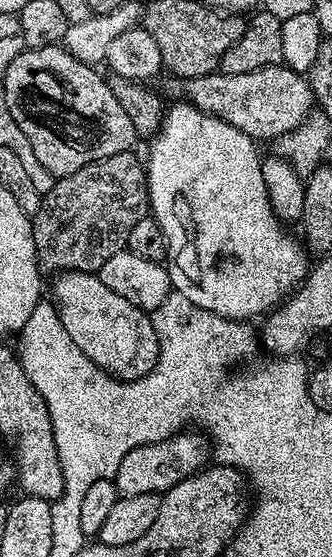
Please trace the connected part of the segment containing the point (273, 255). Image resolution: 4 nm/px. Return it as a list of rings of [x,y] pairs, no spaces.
[[[180,102],[181,104],[169,104],[165,119],[162,123],[161,129],[157,132],[157,135],[152,137],[148,141],[149,144],[149,160],[144,161],[145,166],[145,175],[149,177],[149,212],[151,213],[154,220],[157,221],[157,225],[159,226],[159,230],[163,230],[163,234],[165,235],[165,254],[167,257],[167,271],[169,274],[169,282],[173,292],[178,292],[179,294],[183,294],[183,298],[187,298],[191,302],[195,302],[195,306],[199,306],[203,310],[207,310],[208,312],[214,312],[215,314],[219,314],[223,318],[227,318],[228,320],[239,320],[244,321],[246,318],[253,318],[249,316],[258,316],[258,318],[264,317],[266,314],[274,311],[300,285],[301,281],[305,279],[309,274],[309,269],[311,267],[311,256],[307,251],[306,245],[302,243],[300,239],[297,240],[293,236],[288,236],[285,233],[286,225],[282,223],[282,221],[278,220],[277,215],[275,214],[275,210],[271,206],[271,202],[269,201],[269,195],[267,194],[267,190],[265,189],[265,183],[263,182],[263,170],[261,169],[261,161],[262,157],[260,155],[257,156],[257,148],[258,145],[255,143],[253,139],[251,139],[247,134],[243,134],[243,130],[235,130],[235,126],[231,126],[227,122],[223,122],[218,116],[211,116],[208,112],[200,112],[199,109],[191,103],[188,102]]]

